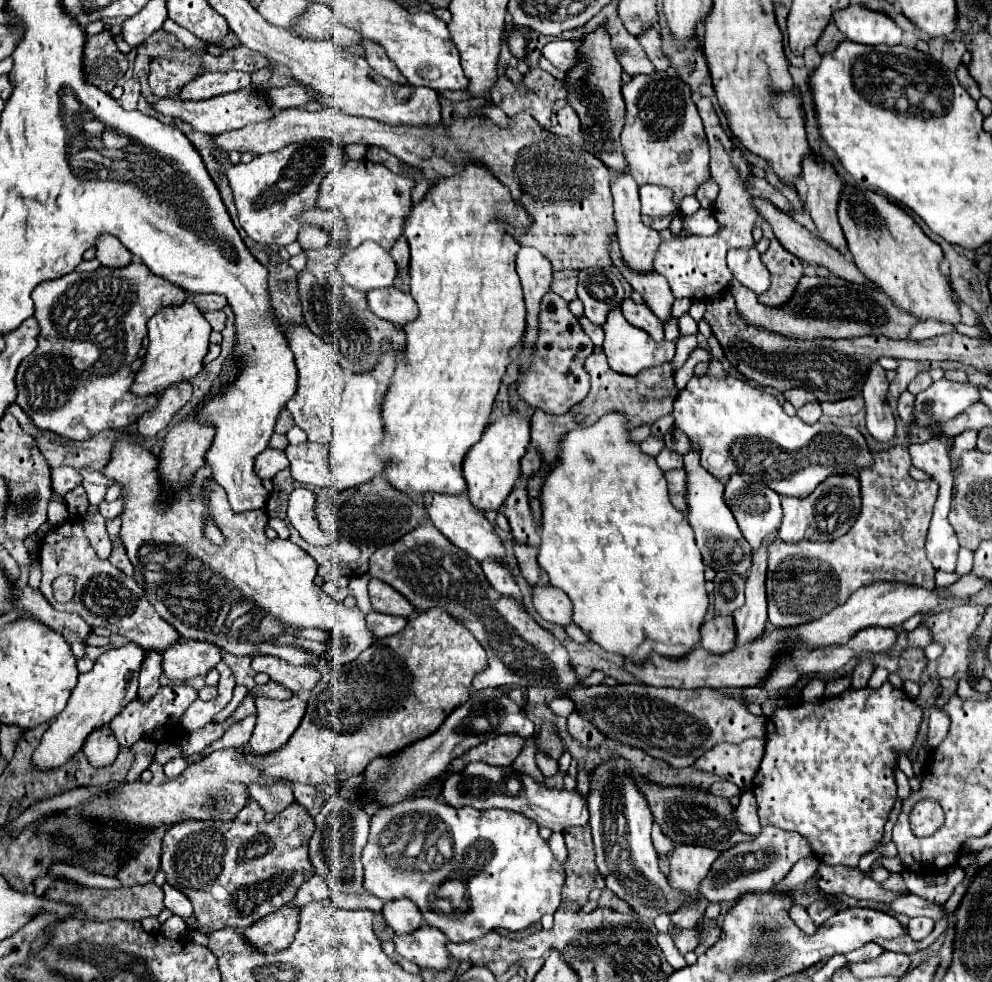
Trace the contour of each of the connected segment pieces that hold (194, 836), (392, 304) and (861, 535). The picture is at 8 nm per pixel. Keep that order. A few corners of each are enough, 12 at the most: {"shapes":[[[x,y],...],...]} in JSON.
{"shapes":[[[254,798],[176,822],[166,882],[204,934],[244,930],[314,874],[314,818]],[[390,286],[366,292],[368,308],[382,320],[416,318],[410,294]],[[906,446],[860,470],[832,542],[768,546],[768,620],[822,618],[876,580],[934,588],[938,482]]]}

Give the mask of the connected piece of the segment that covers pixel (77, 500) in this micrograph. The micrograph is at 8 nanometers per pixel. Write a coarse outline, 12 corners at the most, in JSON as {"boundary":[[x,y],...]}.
{"boundary":[[76,486],[64,498],[70,516],[82,520],[88,512],[84,486]]}

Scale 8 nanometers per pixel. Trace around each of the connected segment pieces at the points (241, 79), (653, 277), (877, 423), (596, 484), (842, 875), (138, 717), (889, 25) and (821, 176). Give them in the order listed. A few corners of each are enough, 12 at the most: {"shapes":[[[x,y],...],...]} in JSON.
{"shapes":[[[206,72],[178,94],[206,100],[250,86],[248,72]],[[616,236],[608,248],[612,264],[662,320],[674,302],[668,282],[656,270],[636,272],[620,256]],[[872,364],[862,394],[866,428],[878,442],[896,434],[886,372]],[[624,412],[560,440],[538,564],[604,650],[700,640],[704,562]],[[820,864],[814,880],[828,896],[886,903],[884,890],[860,868]],[[160,686],[110,722],[120,746],[156,726],[174,732],[198,698],[192,686]],[[860,4],[836,10],[834,22],[858,44],[894,46],[902,28]],[[808,156],[804,208],[818,238],[848,252],[838,222],[842,182],[834,168]]]}

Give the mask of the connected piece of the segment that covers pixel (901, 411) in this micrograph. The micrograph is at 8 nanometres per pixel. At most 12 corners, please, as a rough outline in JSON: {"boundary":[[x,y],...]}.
{"boundary":[[908,390],[900,394],[897,413],[903,422],[912,416],[912,398]]}

